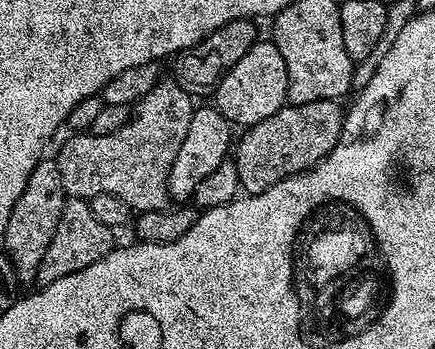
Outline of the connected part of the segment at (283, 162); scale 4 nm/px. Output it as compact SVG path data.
M337 101L286 104L271 119L255 123L236 138L231 159L237 164L239 183L246 194L262 193L275 183L317 165L337 145L346 114Z

